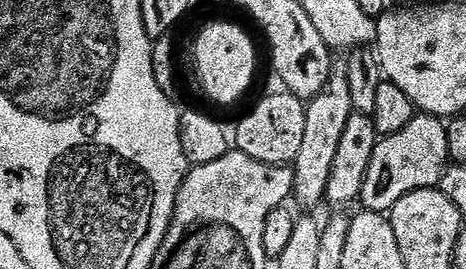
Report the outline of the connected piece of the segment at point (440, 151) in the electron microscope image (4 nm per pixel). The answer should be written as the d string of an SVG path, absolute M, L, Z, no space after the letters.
M424 113L416 114L415 119L401 129L401 133L382 136L373 149L363 188L360 189L358 202L362 210L387 213L393 205L397 205L397 201L401 201L401 197L405 197L405 193L426 187L438 188L443 169L449 163L448 149L444 120Z

